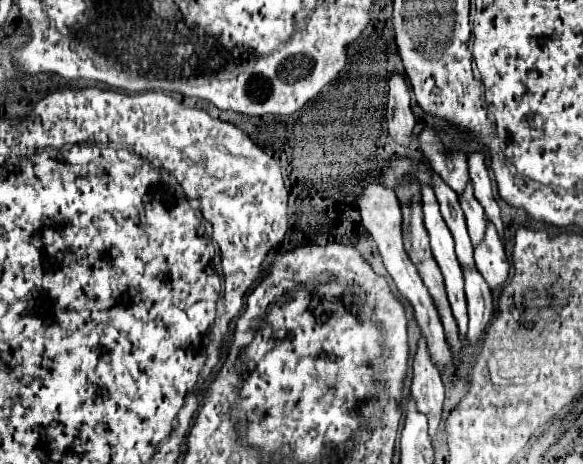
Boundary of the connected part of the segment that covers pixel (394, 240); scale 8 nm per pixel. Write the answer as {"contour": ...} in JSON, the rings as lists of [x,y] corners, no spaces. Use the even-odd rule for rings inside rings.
{"contour":[[[369,184],[363,190],[363,194],[357,198],[357,206],[359,206],[361,218],[363,218],[363,226],[369,230],[369,234],[377,242],[379,252],[383,256],[383,264],[385,264],[387,272],[391,274],[391,278],[395,280],[397,290],[401,292],[401,296],[405,296],[413,304],[415,318],[417,318],[417,322],[421,326],[423,336],[427,338],[433,362],[437,366],[447,366],[451,362],[451,352],[449,352],[449,346],[447,346],[447,340],[445,340],[445,334],[443,334],[443,326],[441,326],[437,308],[435,308],[435,304],[431,300],[431,294],[427,292],[427,286],[423,284],[423,280],[419,276],[415,264],[411,262],[411,258],[407,256],[407,252],[403,248],[403,240],[401,240],[401,208],[399,208],[399,200],[397,200],[395,192],[391,188],[385,188],[385,186],[371,186]]]}

